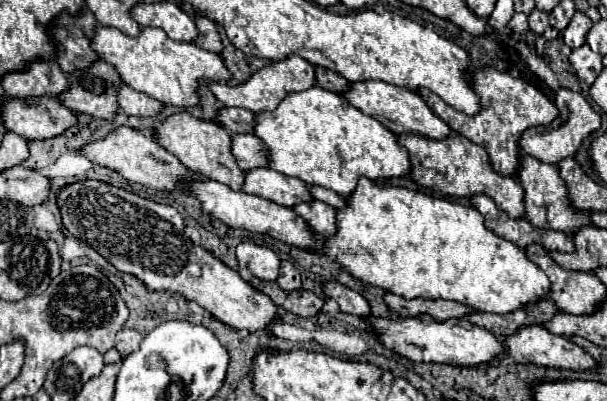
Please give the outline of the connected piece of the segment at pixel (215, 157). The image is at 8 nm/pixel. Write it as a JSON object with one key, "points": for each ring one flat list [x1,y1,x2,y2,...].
{"points":[[176,112,164,118,156,128,154,136,158,144,174,154,188,170,202,170,206,178,214,178,232,190,240,190,244,182,244,172,238,168,232,152,230,152,230,134,216,122,200,120,188,112]]}

